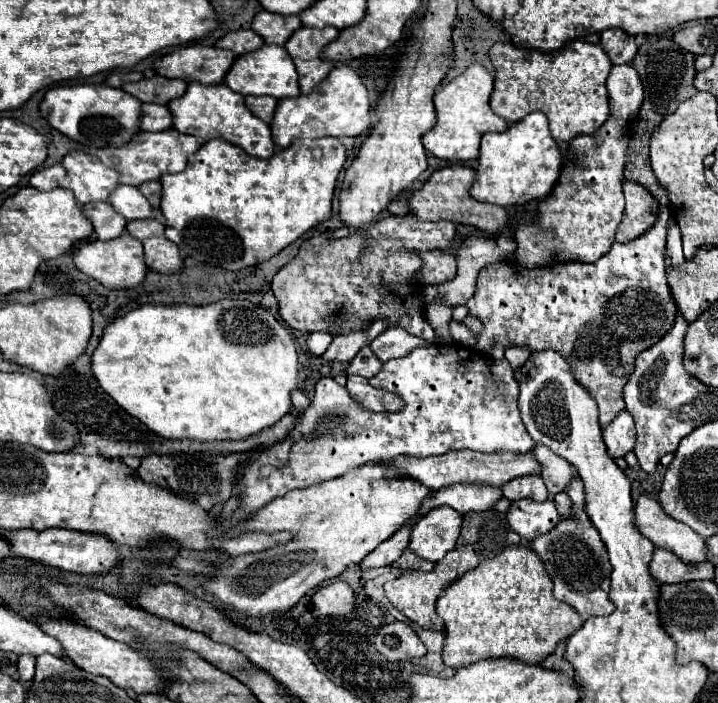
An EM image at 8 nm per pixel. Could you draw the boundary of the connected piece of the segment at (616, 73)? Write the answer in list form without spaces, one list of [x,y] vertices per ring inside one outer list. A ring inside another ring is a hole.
[[[630,64],[612,66],[606,86],[608,86],[608,98],[610,98],[610,114],[626,122],[636,118],[644,98],[638,72]]]

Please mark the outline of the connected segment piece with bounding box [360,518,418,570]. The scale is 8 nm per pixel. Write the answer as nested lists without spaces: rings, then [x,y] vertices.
[[[414,518],[412,522],[408,522],[404,528],[400,528],[392,538],[388,538],[386,542],[382,542],[374,552],[370,552],[362,562],[360,568],[368,570],[368,568],[384,568],[390,566],[392,562],[396,562],[400,558],[400,554],[404,552],[404,548],[408,546],[408,536],[412,526],[416,524],[418,518]]]

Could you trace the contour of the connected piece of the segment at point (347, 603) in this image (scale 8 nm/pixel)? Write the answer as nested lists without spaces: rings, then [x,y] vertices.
[[[346,582],[322,586],[312,596],[314,616],[344,616],[354,608],[354,592]]]

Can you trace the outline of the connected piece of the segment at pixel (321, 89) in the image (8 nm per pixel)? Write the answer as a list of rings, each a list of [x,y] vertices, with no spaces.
[[[336,66],[330,70],[328,78],[322,80],[310,94],[300,94],[296,98],[278,100],[274,118],[270,122],[272,140],[278,148],[288,148],[296,138],[322,138],[322,136],[358,136],[372,124],[368,90],[360,82],[358,74],[348,66]]]

